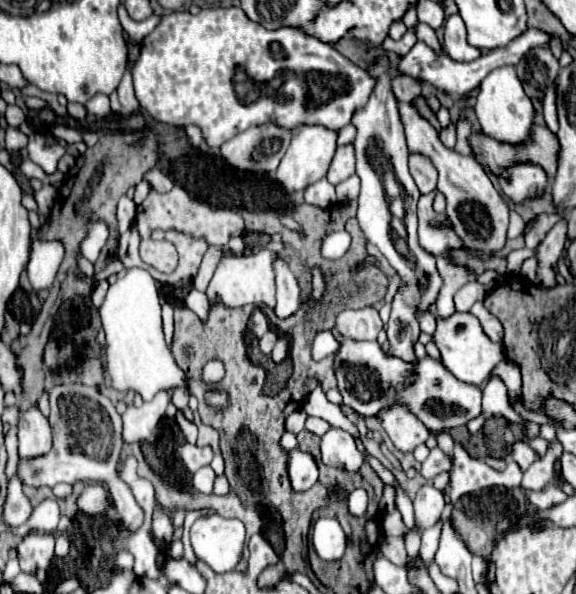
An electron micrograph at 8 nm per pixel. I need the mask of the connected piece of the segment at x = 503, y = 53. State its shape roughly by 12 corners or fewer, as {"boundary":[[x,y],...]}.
{"boundary":[[540,28],[472,62],[456,62],[416,42],[398,64],[400,74],[422,78],[458,96],[494,68],[518,64],[532,48],[548,48]]}

